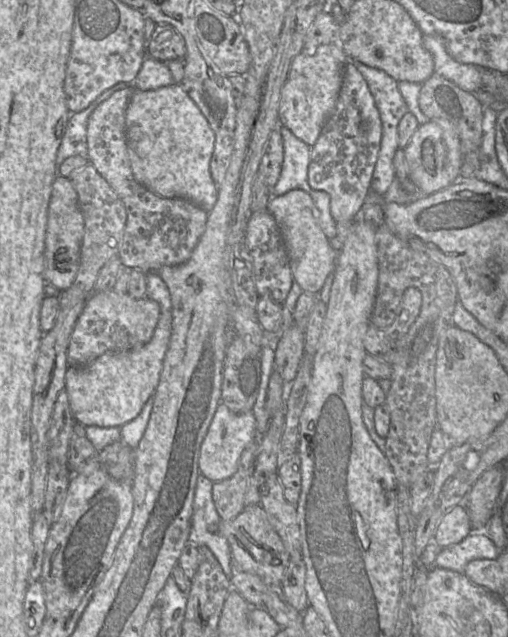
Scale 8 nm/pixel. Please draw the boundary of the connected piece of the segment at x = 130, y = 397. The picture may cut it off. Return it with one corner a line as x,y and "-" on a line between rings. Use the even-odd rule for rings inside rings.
146,272
162,303
162,318
151,340
138,348
105,353
89,364
68,366
65,389
75,422
102,428
120,428
136,418
147,400
153,397
160,380
163,360
171,336
171,298
167,285
155,272

